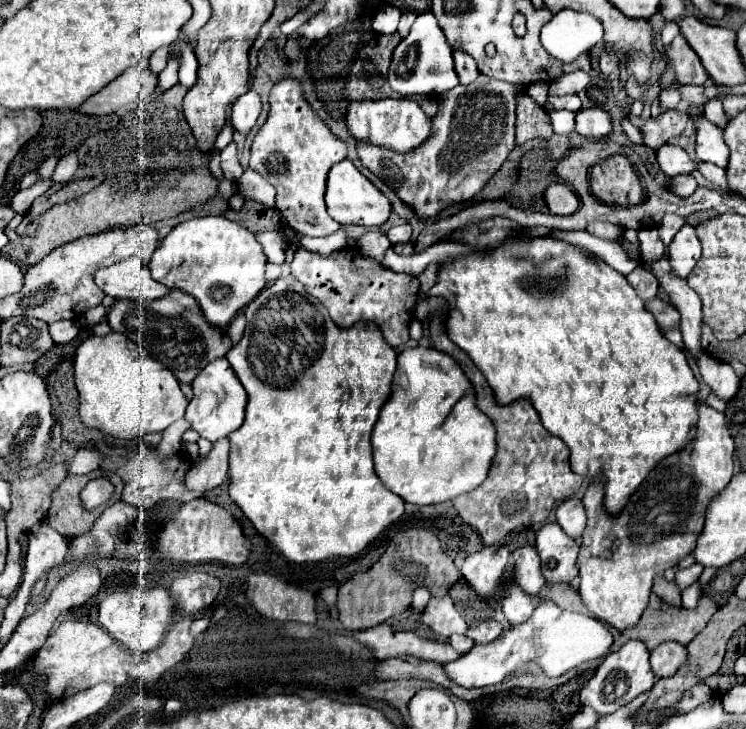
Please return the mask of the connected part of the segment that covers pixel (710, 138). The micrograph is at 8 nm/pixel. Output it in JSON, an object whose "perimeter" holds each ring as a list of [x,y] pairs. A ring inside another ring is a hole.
{"perimeter":[[[703,115],[697,119],[697,157],[701,161],[715,163],[719,167],[725,167],[729,161],[729,147],[723,139],[723,129],[713,125],[711,121],[705,121]]]}

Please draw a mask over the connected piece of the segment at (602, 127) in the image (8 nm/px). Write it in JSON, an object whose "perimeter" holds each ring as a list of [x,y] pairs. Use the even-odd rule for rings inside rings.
{"perimeter":[[[591,107],[591,109],[583,109],[577,113],[575,131],[583,137],[601,139],[601,137],[607,137],[611,129],[613,129],[611,115],[601,107]]]}

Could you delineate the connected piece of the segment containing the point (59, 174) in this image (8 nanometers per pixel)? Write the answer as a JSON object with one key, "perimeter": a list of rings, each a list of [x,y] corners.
{"perimeter":[[[75,153],[65,155],[65,157],[57,163],[57,167],[55,167],[53,175],[51,175],[53,185],[57,185],[57,183],[69,183],[71,177],[73,177],[73,173],[75,173],[75,169],[77,169],[77,157],[75,157]]]}

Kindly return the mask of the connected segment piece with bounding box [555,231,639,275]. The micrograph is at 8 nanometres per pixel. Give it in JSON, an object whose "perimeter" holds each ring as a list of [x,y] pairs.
{"perimeter":[[[559,231],[555,237],[561,237],[569,243],[575,243],[575,245],[587,249],[589,253],[601,257],[607,265],[611,265],[613,269],[617,269],[623,275],[629,275],[633,269],[639,267],[639,261],[631,259],[629,253],[617,241],[597,239],[597,237],[589,235],[587,231]]]}

